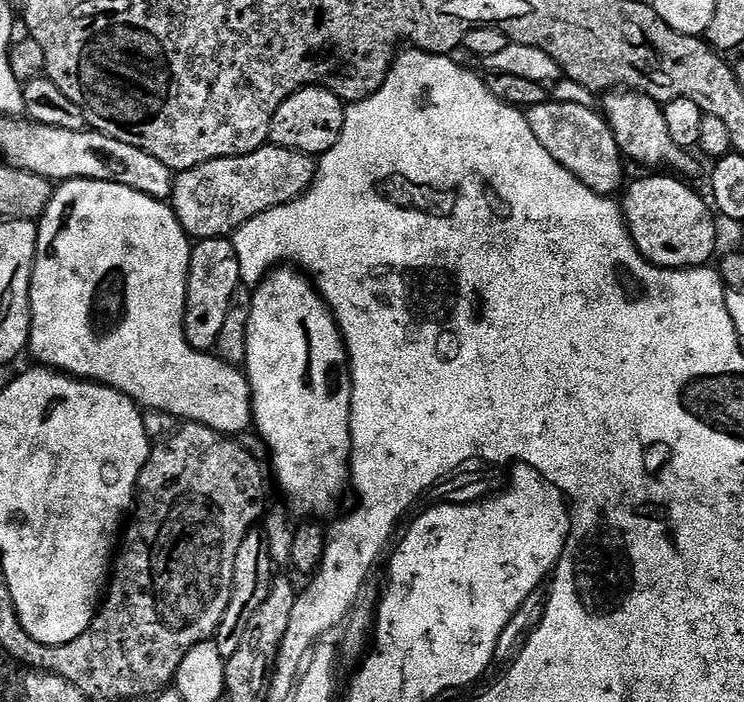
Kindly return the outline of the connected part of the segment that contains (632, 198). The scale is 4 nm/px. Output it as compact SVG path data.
M672 174L664 175L668 176L644 176L641 180L634 181L632 185L629 183L628 193L626 193L627 188L623 193L623 196L625 195L624 200L622 199L624 222L628 226L628 232L632 235L632 241L636 243L636 249L659 268L699 268L707 265L708 259L712 255L713 257L717 255L716 224L712 221L713 209L705 197L704 201L688 185L691 183Z

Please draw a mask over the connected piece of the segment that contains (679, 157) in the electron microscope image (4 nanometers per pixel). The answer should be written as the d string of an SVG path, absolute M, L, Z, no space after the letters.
M613 90L603 100L602 115L612 127L621 153L629 161L634 160L638 164L665 164L668 167L665 169L681 177L692 178L688 176L696 172L696 160L692 157L695 155L687 148L679 148L670 138L670 130L666 126L664 110L659 100L651 100L640 92L627 90Z

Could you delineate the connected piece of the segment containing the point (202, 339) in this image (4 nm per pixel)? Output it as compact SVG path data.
M219 236L209 240L196 240L192 244L192 257L188 267L188 293L184 311L184 333L186 342L195 352L211 353L218 342L218 334L226 323L226 310L234 290L241 287L238 254L231 239Z

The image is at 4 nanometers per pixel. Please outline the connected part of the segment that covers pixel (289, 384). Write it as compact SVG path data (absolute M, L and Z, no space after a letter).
M280 266L275 270L268 273L267 277L255 285L252 293L252 309L250 310L250 322L248 323L248 329L246 330L246 358L244 359L243 367L246 369L246 375L248 378L248 385L252 388L252 419L254 421L255 431L260 431L260 436L264 439L264 444L268 447L268 452L272 455L272 468L276 471L276 480L280 483L280 488L284 491L284 496L297 508L298 511L304 515L304 518L324 518L328 511L339 502L344 496L344 491L349 491L350 488L350 461L352 459L352 431L350 430L350 422L352 421L352 374L350 371L350 365L348 362L348 348L344 344L344 333L340 331L340 327L337 326L336 320L332 316L332 311L328 309L328 305L324 303L324 299L321 298L319 292L316 290L315 284L305 273L297 270L292 266Z

